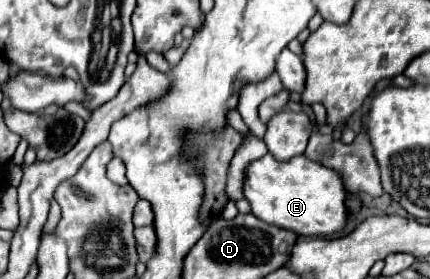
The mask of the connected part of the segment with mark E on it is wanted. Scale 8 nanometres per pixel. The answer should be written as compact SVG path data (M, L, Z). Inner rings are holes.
M269 153L245 167L243 195L261 221L291 229L303 237L327 237L341 231L347 223L345 187L335 171L327 171L321 163L297 155L289 161L277 161Z

